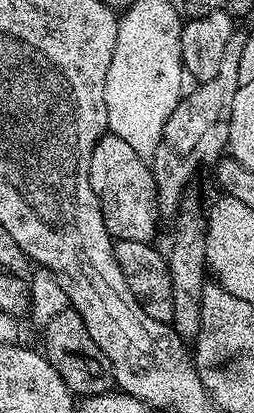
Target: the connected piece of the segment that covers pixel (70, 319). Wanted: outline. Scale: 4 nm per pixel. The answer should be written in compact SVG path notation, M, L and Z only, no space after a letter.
M69 308L58 312L58 316L50 320L50 324L42 327L42 334L44 334L44 346L42 345L44 357L56 369L58 376L62 376L62 380L73 395L106 394L116 386L116 378L112 375L112 365L106 352L102 352L98 344L94 344L94 336L90 336L82 316L78 316L76 310Z

